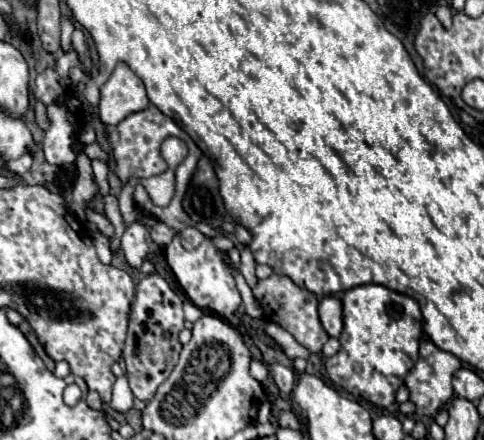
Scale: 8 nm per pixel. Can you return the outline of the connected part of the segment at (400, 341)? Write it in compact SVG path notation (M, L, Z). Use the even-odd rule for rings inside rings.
M380 284L350 288L342 298L344 330L340 350L326 360L326 372L334 386L344 388L354 398L364 398L374 406L388 408L402 386L404 376L418 360L418 342L422 336L422 314L410 296L392 292Z

